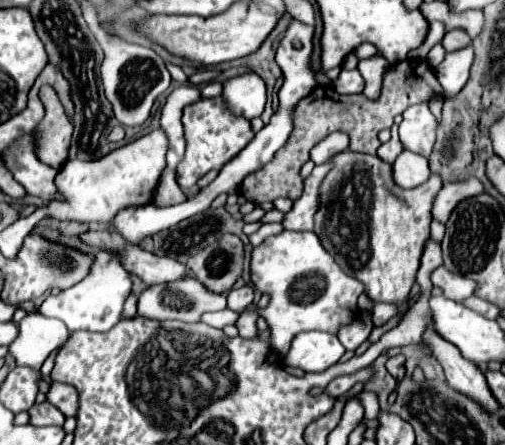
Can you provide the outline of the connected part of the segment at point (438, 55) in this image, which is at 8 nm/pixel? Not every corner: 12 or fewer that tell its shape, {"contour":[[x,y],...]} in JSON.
{"contour":[[437,43],[427,61],[431,69],[435,69],[445,59],[445,49],[441,43]]}

